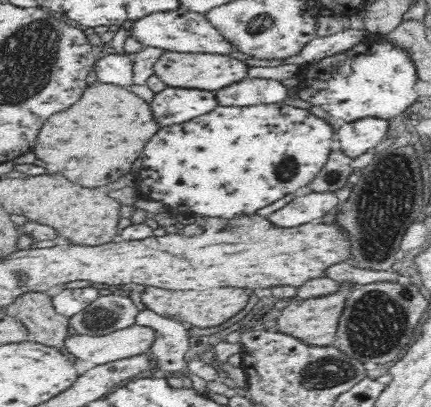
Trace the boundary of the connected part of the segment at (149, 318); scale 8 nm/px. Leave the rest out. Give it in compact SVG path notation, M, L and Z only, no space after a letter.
M147 309L137 314L136 324L155 329L155 342L149 355L160 372L165 374L186 368L185 354L189 350L190 338L186 323L159 316Z

